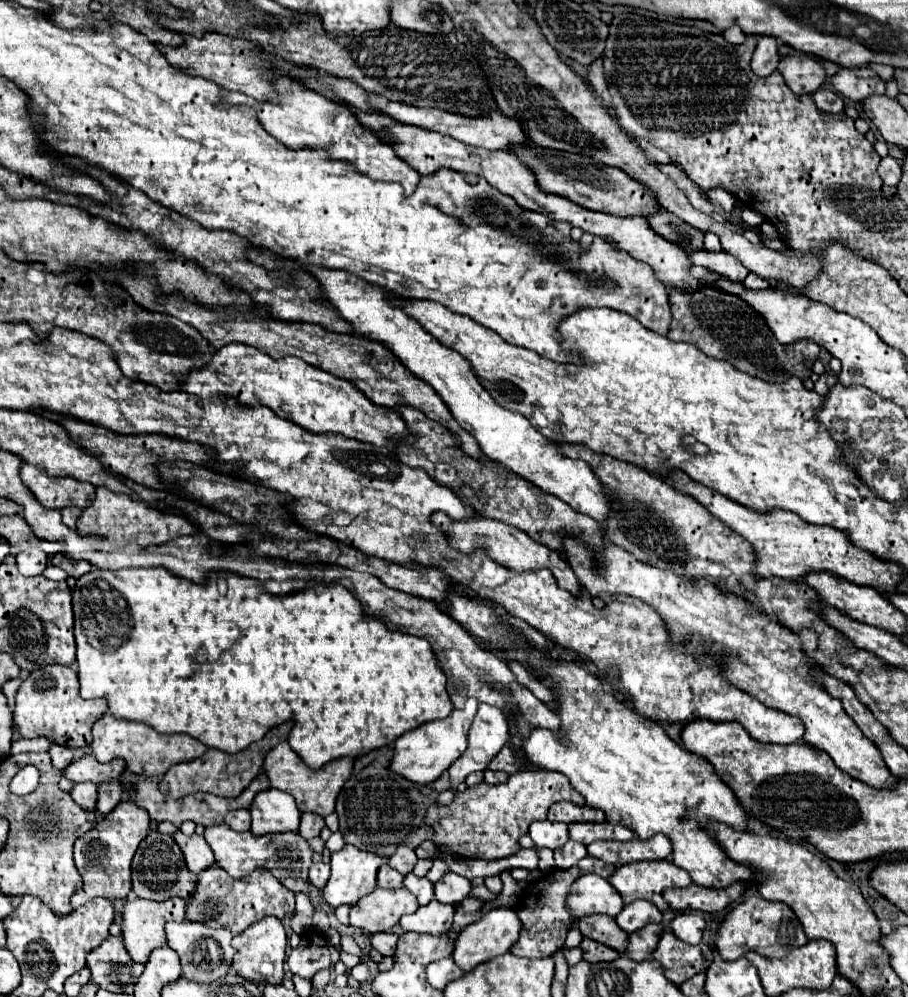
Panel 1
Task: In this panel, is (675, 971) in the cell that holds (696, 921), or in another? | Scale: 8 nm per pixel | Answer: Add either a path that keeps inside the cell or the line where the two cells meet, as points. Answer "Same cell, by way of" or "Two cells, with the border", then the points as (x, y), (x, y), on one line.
Two cells, with the border (671, 930), (674, 932), (674, 935), (676, 935), (676, 937), (678, 937), (678, 939), (682, 940), (684, 943), (690, 945), (697, 945), (701, 942)

